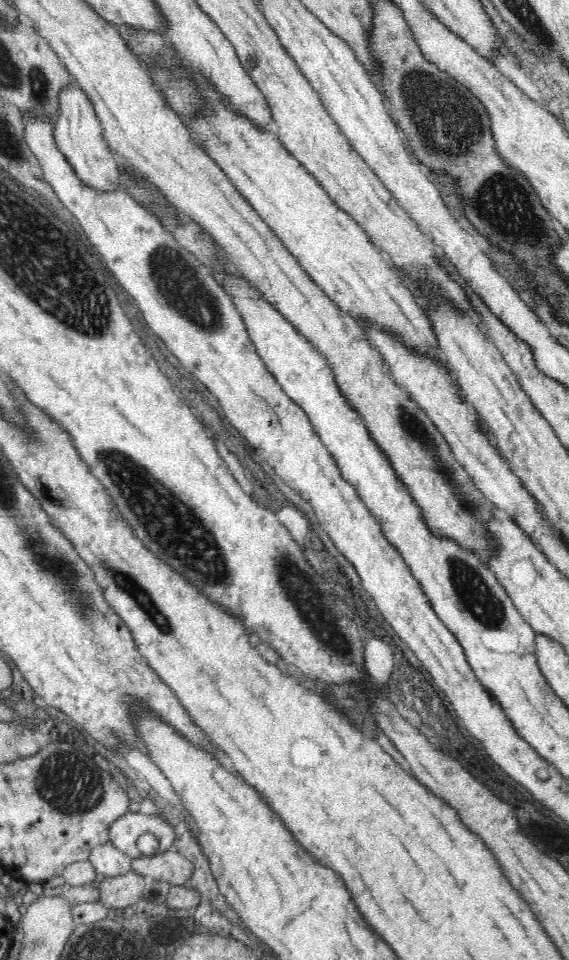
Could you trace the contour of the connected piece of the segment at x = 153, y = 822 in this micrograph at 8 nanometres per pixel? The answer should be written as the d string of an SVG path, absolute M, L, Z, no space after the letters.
M129 811L109 827L109 843L134 860L142 856L137 846L140 836L153 834L160 843L157 852L164 853L173 848L176 838L174 828L169 823L160 814L144 815Z

